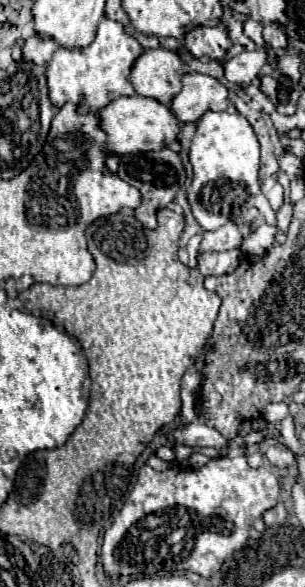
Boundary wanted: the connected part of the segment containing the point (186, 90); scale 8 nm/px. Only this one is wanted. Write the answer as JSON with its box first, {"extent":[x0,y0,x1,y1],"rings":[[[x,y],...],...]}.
{"extent":[172,74,230,122],"rings":[[[186,74],[182,92],[172,100],[172,110],[180,122],[198,122],[208,110],[226,110],[230,106],[228,88],[206,74]]]}

